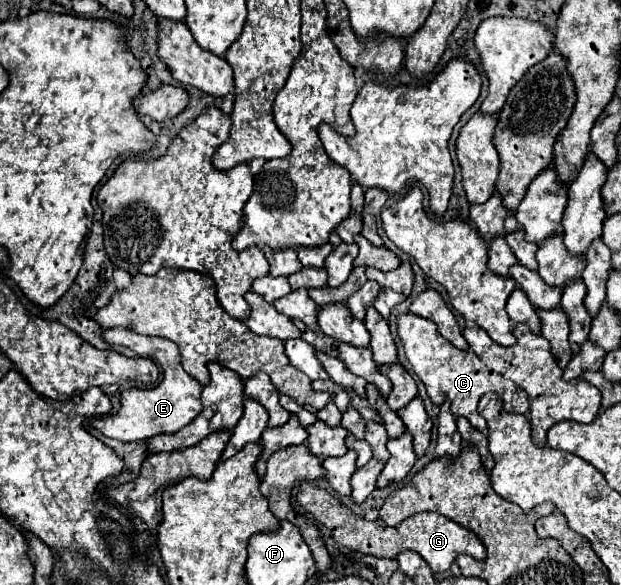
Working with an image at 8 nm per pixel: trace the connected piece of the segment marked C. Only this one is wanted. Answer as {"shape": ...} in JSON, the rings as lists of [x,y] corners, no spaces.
{"shape":[[[405,313],[405,315],[399,315],[397,333],[403,341],[405,355],[411,363],[413,371],[417,373],[417,377],[425,383],[431,401],[435,405],[443,405],[449,399],[455,405],[455,407],[451,407],[451,413],[455,417],[469,419],[469,423],[475,429],[479,429],[479,431],[487,429],[485,419],[477,413],[477,403],[485,393],[497,393],[499,397],[503,397],[503,405],[513,407],[513,413],[527,413],[529,411],[529,399],[521,387],[517,387],[513,381],[505,379],[503,375],[489,371],[473,351],[465,353],[465,351],[453,347],[437,331],[433,321],[423,319],[423,317],[415,317],[413,313]]]}

